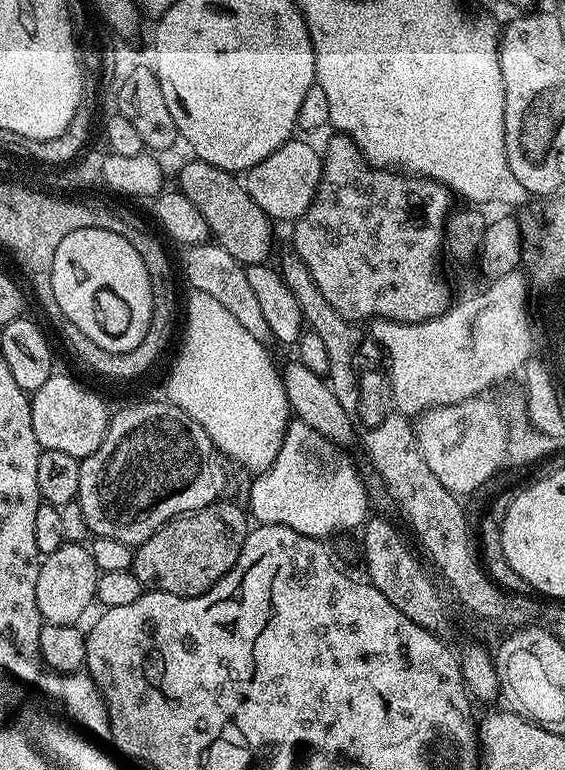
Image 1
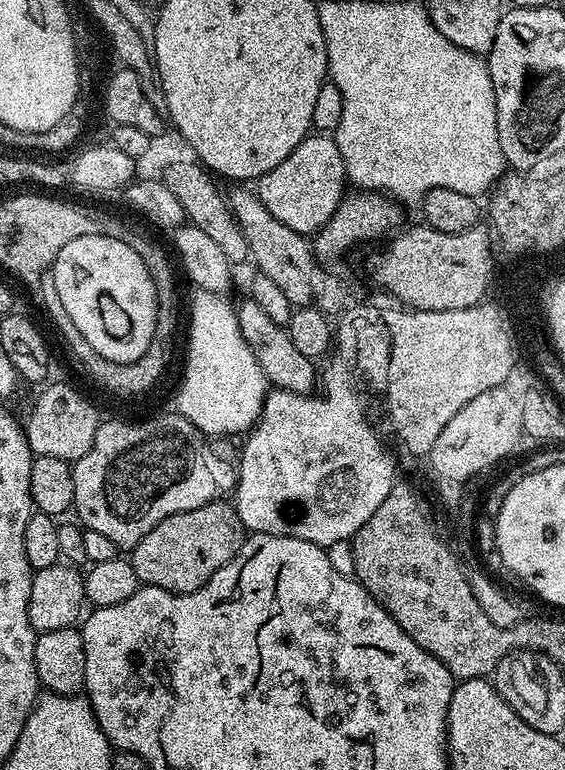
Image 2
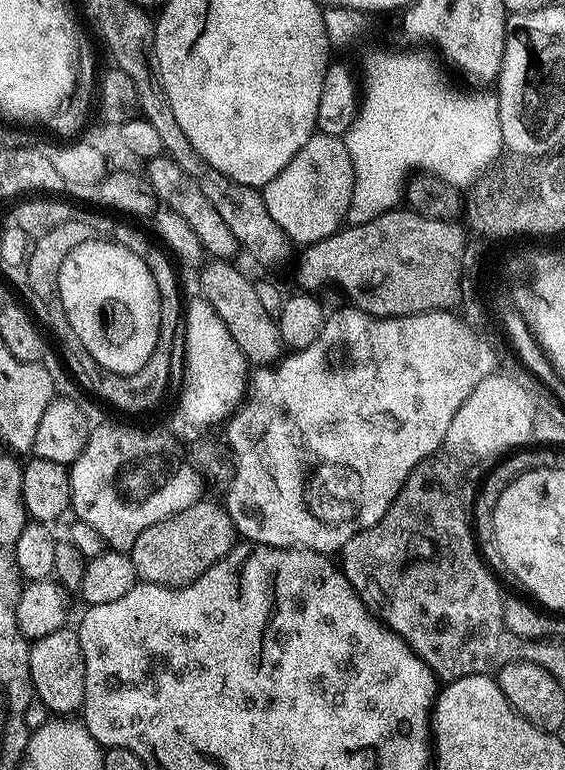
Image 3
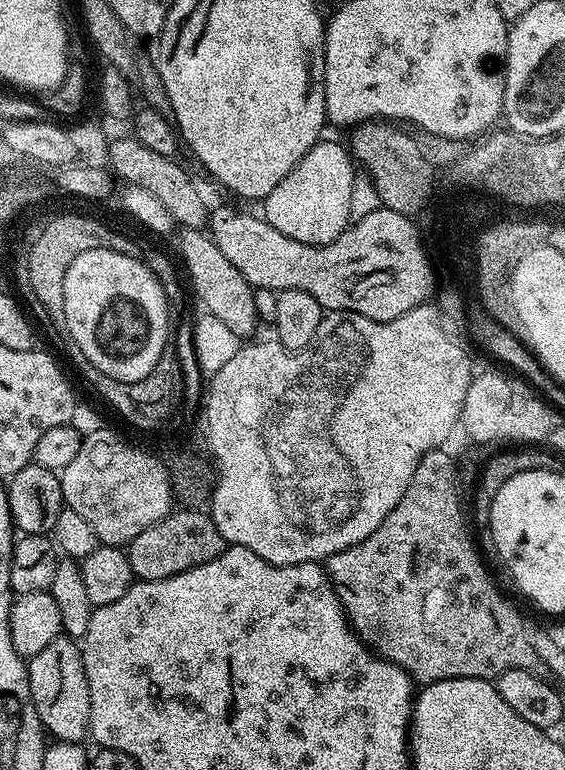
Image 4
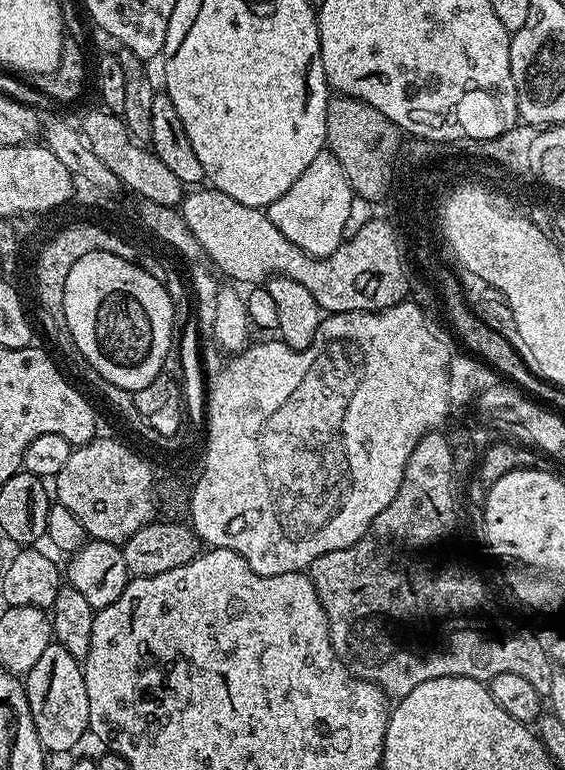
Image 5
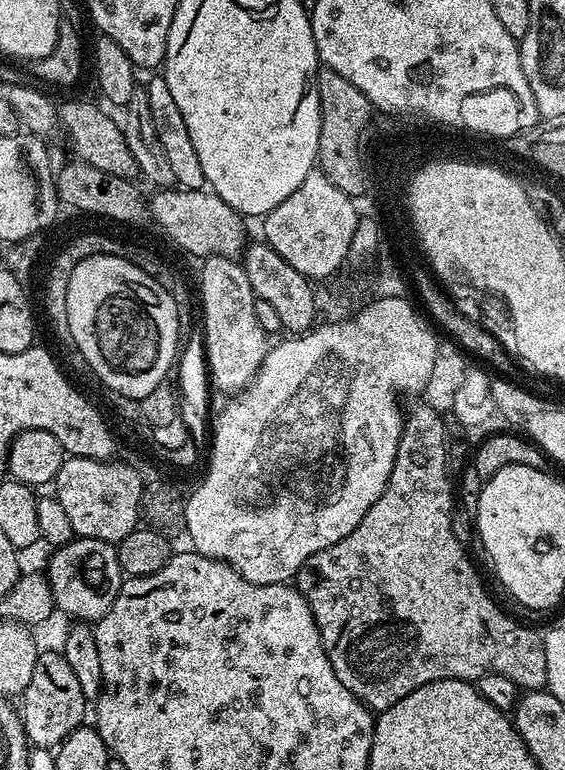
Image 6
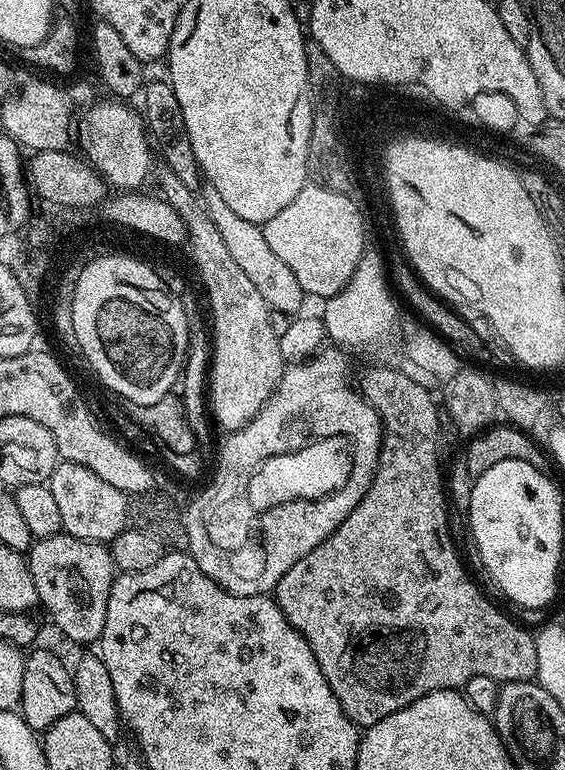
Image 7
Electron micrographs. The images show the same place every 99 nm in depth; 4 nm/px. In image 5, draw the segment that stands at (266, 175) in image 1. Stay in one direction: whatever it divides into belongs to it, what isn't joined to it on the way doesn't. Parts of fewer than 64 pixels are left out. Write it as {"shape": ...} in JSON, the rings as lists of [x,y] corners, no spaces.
{"shape":[[[325,150],[302,170],[298,182],[282,194],[266,211],[270,222],[298,246],[298,250],[306,250],[311,256],[329,256],[338,250],[338,246],[344,243],[342,230],[346,227],[346,218],[350,215],[350,202],[353,198],[353,190],[338,158],[334,158],[331,152]]]}

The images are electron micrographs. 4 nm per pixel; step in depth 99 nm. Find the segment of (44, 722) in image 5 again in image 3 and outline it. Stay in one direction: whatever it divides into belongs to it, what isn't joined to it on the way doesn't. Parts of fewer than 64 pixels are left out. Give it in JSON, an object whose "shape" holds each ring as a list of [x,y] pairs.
{"shape":[[[65,626],[46,634],[46,638],[31,641],[28,649],[32,690],[37,701],[40,700],[52,714],[79,713],[84,706],[86,694],[86,670],[82,658],[80,634],[75,627]]]}

